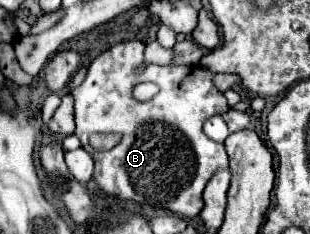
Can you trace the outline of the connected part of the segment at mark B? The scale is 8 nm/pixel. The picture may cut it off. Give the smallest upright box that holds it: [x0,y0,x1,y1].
[71,40,229,218]

